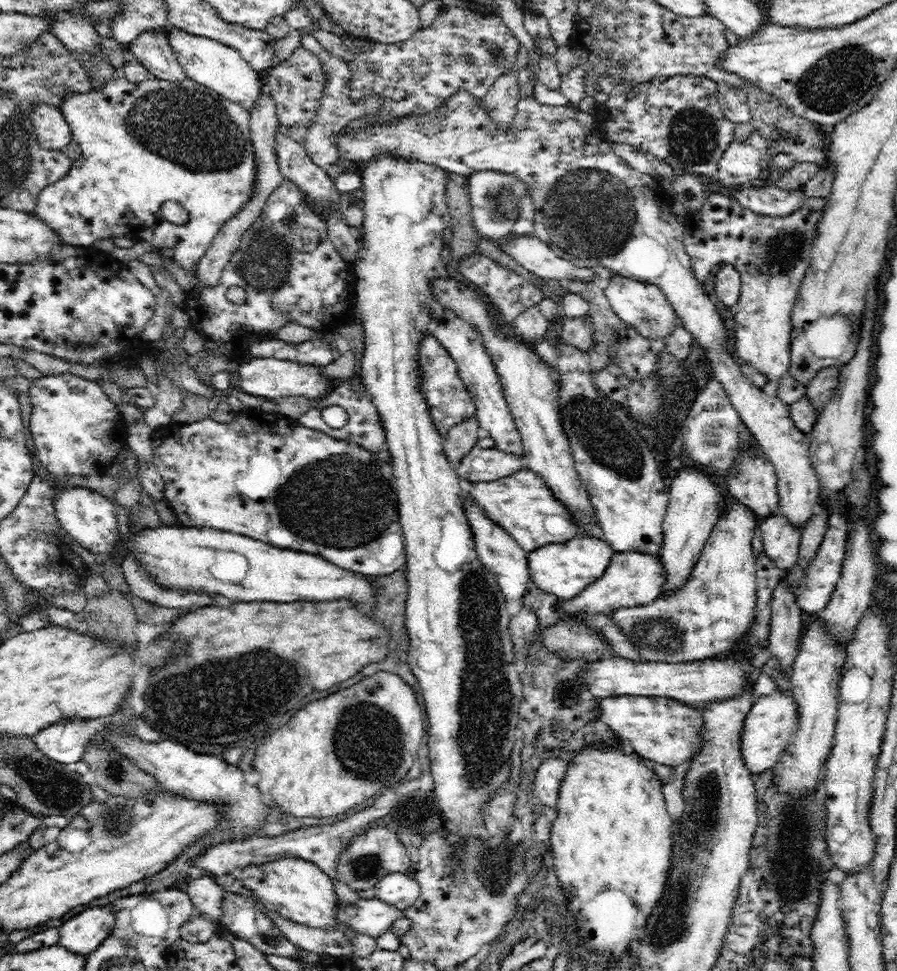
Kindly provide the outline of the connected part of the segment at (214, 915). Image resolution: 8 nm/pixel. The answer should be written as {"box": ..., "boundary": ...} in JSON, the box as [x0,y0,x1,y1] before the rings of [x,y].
{"box":[186,875,225,928],"boundary":[[[193,875],[189,880],[186,892],[196,910],[200,914],[206,915],[216,925],[216,928],[219,928],[222,899],[224,899],[225,893],[214,877]]]}

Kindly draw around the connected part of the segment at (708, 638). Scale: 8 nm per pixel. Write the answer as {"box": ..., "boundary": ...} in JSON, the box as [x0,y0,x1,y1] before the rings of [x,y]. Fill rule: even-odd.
{"box":[606,497,759,663],"boundary":[[[730,497],[688,582],[680,590],[665,590],[650,604],[606,612],[632,644],[638,650],[642,648],[642,662],[687,663],[710,659],[746,640],[755,622],[757,578],[752,538],[759,521],[750,507]]]}

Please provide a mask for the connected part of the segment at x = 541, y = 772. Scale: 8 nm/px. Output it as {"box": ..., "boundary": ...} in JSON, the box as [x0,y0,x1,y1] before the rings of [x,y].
{"box":[533,758,568,809],"boundary":[[[550,758],[546,760],[537,771],[533,785],[533,792],[542,804],[551,809],[557,807],[558,792],[566,772],[568,764],[564,760]]]}

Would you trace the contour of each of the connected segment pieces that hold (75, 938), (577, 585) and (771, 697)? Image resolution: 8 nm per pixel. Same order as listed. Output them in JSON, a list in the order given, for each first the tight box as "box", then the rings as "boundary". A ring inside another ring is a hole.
[{"box":[58,904,116,955],"boundary":[[[111,904],[88,907],[80,914],[58,923],[60,940],[58,944],[69,951],[88,955],[102,944],[112,932],[116,917]]]},{"box":[529,532,615,601],"boundary":[[[582,532],[580,536],[575,536],[564,543],[551,543],[530,553],[529,576],[537,588],[567,601],[578,596],[590,583],[604,574],[615,552],[604,539],[584,534]]]},{"box":[742,689,798,774],"boundary":[[[776,689],[772,694],[760,696],[753,702],[743,726],[742,757],[753,774],[772,769],[786,752],[792,735],[798,728],[797,704],[790,692]]]}]

